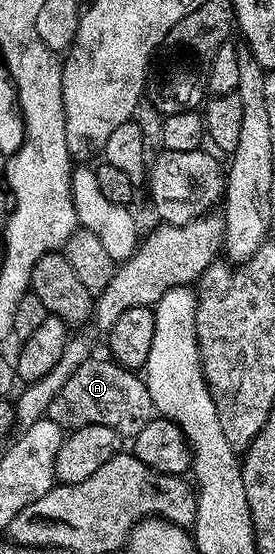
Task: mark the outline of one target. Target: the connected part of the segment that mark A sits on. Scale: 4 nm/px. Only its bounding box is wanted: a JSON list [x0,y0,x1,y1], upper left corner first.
[47,357,155,437]

